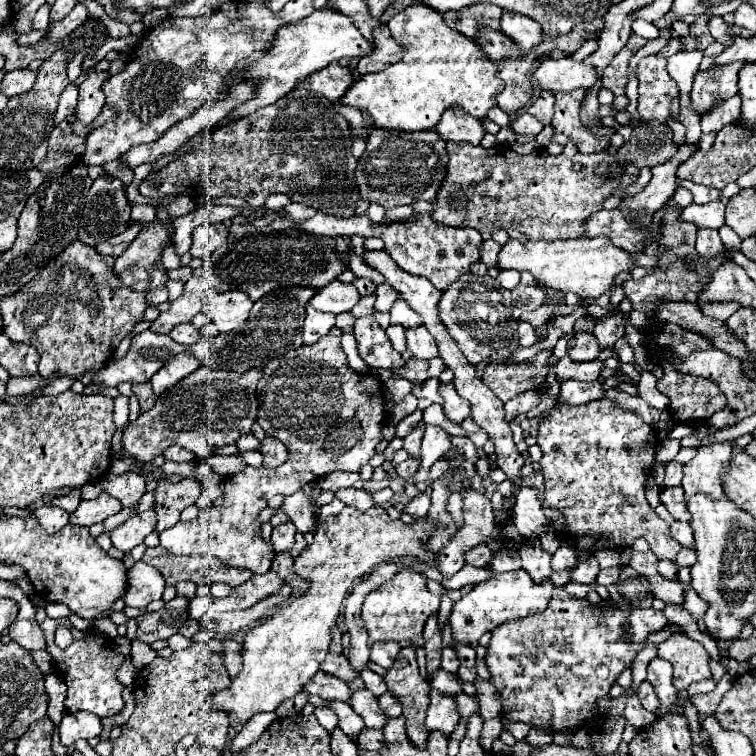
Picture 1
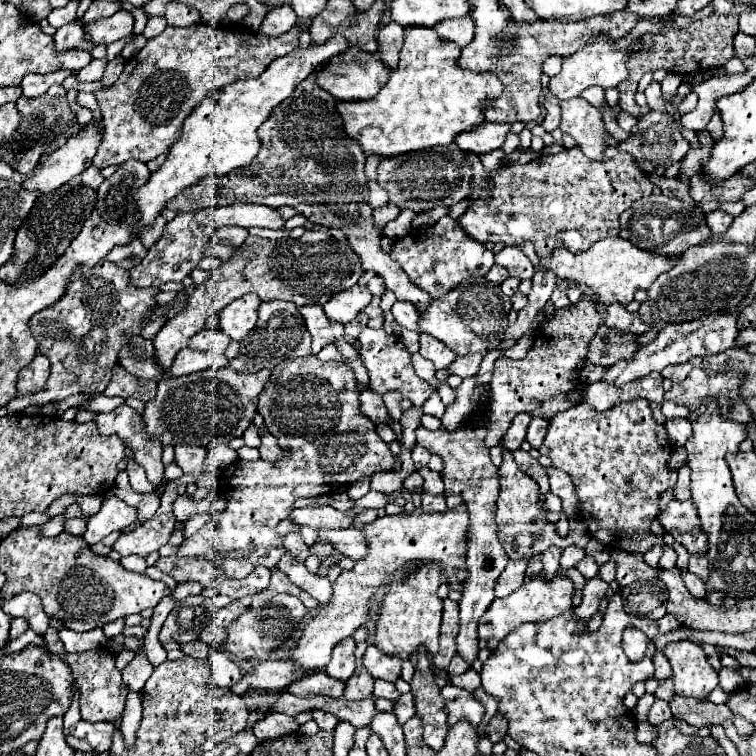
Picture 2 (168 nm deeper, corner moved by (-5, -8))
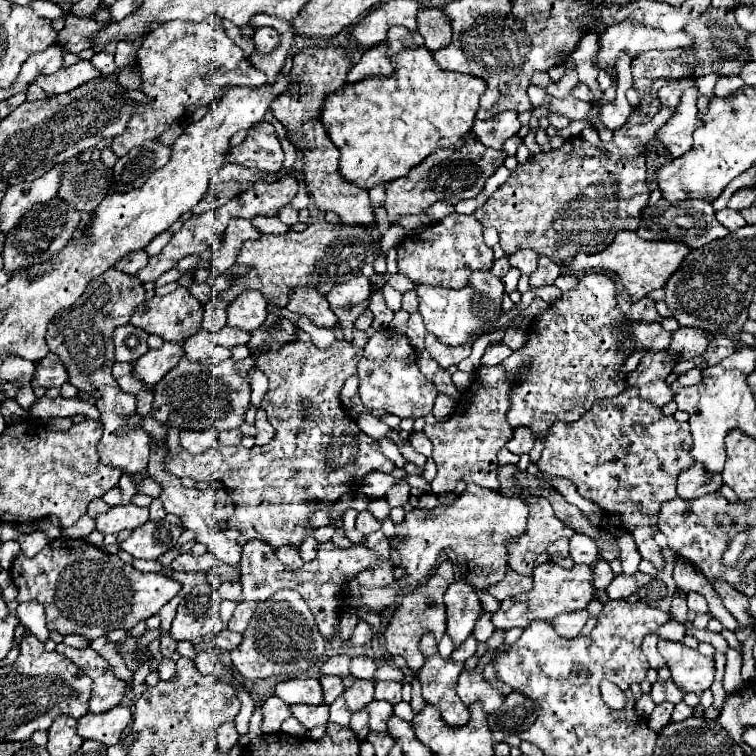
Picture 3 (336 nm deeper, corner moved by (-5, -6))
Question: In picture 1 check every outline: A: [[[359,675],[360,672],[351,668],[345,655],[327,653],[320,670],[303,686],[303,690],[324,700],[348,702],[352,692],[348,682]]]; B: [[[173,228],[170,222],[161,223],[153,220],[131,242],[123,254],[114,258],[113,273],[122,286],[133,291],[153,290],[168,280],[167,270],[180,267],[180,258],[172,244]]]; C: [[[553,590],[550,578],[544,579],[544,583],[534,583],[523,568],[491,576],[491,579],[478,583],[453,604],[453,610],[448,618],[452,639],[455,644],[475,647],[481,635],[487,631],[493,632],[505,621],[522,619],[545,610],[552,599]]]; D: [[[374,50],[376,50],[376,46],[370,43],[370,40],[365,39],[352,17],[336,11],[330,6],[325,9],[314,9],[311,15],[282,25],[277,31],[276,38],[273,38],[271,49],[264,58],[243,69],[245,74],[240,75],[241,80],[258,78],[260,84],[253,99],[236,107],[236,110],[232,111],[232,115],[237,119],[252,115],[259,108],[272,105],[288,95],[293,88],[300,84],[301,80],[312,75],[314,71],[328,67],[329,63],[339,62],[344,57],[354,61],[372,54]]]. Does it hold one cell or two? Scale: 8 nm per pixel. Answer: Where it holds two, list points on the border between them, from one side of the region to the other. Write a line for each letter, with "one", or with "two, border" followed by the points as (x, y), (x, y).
A: two, border (320, 670), (334, 674), (347, 682)
B: two, border (171, 244), (165, 244), (159, 254), (160, 263), (166, 270)
C: one
D: one

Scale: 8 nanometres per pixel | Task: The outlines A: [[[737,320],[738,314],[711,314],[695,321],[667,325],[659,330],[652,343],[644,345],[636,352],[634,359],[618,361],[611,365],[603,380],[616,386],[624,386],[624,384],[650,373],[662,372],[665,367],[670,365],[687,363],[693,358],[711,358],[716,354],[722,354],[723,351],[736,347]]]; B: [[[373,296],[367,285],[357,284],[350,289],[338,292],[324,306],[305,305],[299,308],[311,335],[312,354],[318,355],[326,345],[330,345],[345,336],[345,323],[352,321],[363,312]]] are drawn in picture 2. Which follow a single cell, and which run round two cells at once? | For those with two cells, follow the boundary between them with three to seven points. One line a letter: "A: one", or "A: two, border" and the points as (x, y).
A: one
B: two, border (323, 306), (323, 312), (330, 319), (344, 324)

